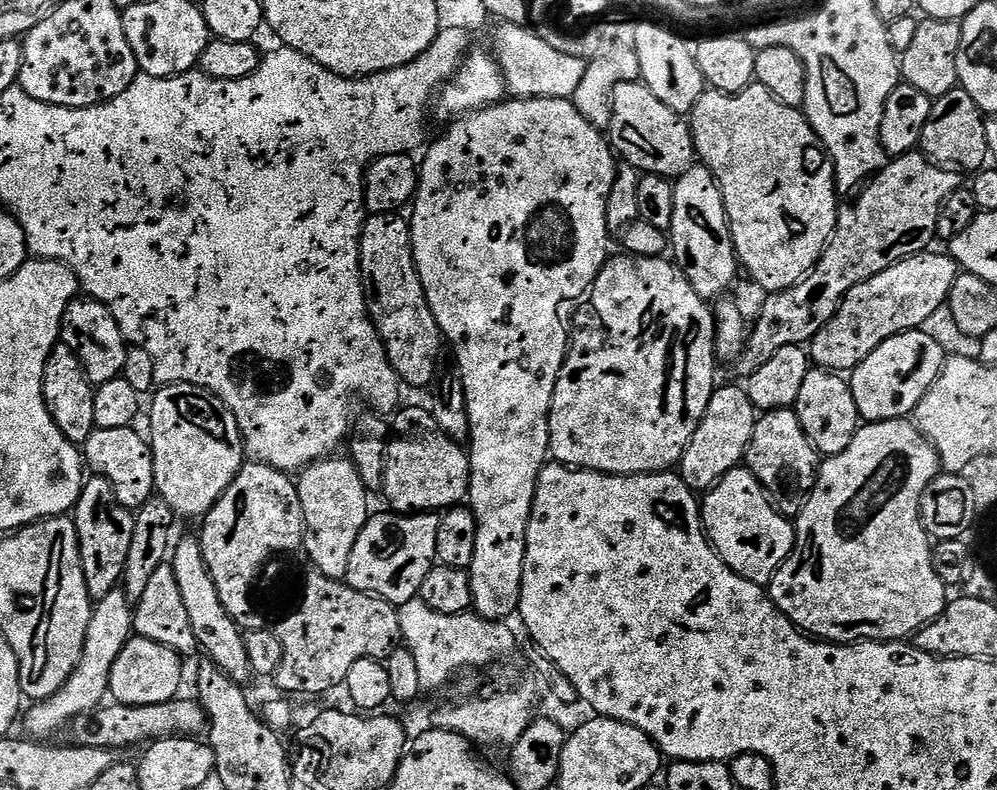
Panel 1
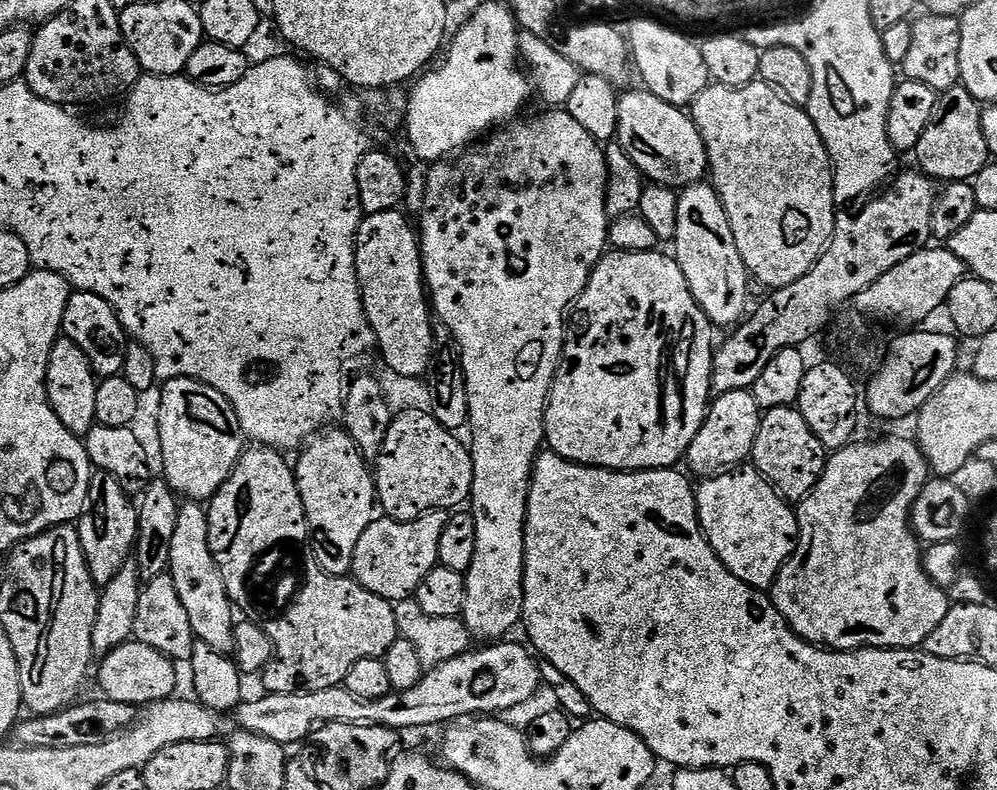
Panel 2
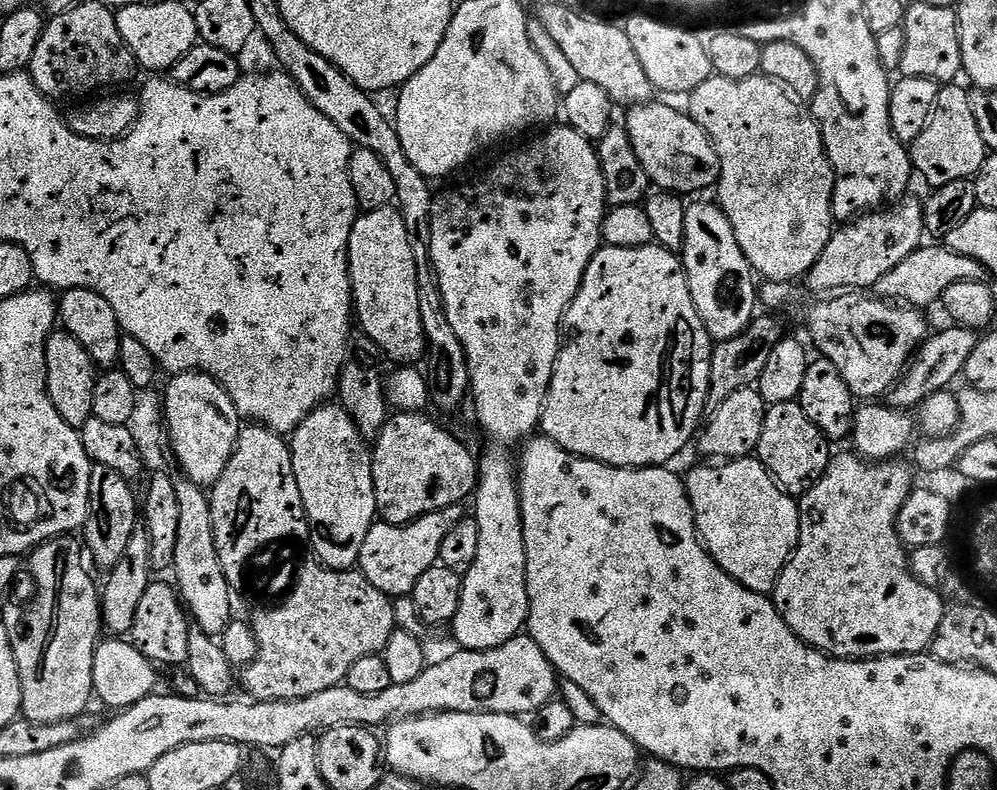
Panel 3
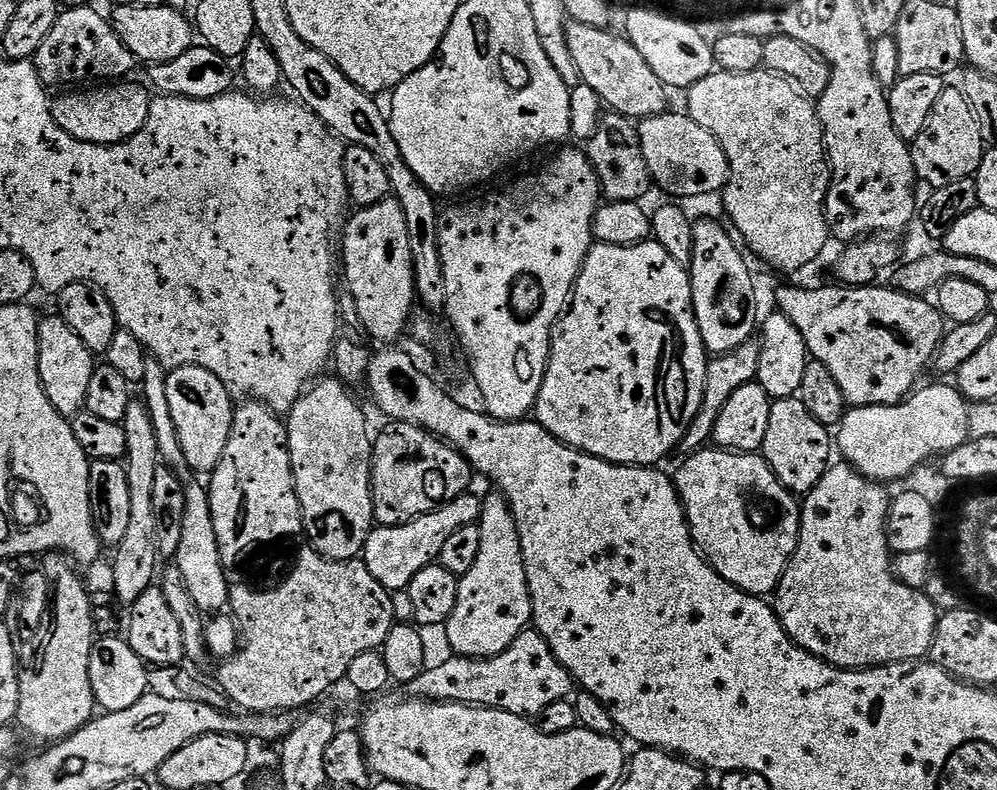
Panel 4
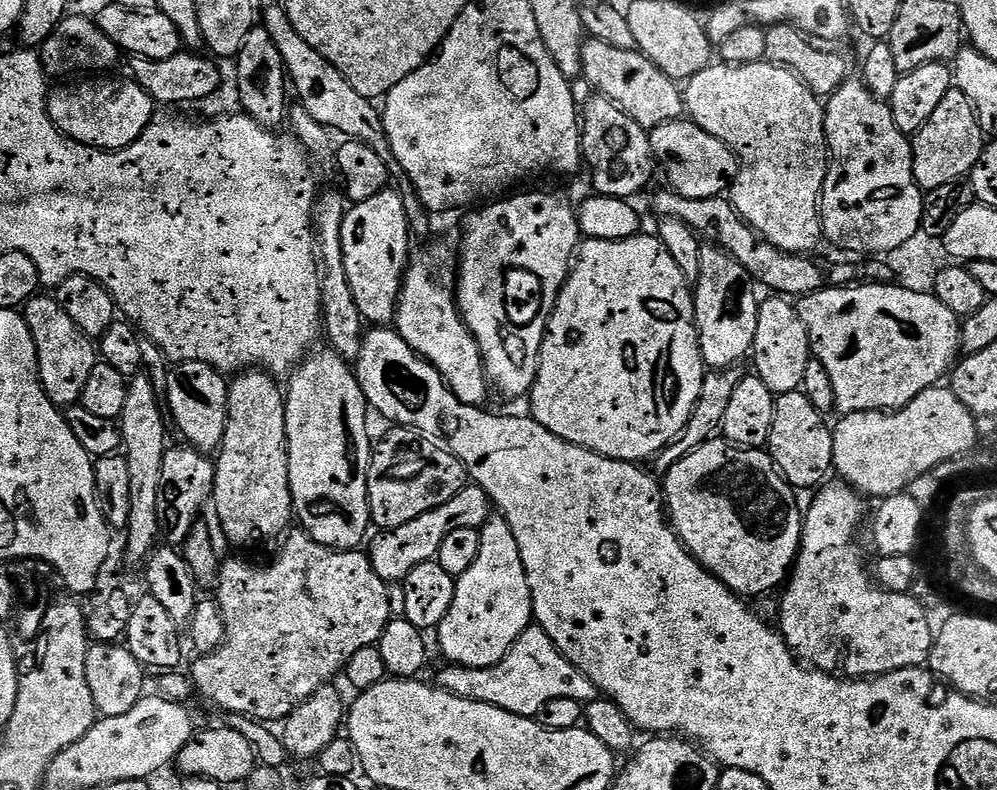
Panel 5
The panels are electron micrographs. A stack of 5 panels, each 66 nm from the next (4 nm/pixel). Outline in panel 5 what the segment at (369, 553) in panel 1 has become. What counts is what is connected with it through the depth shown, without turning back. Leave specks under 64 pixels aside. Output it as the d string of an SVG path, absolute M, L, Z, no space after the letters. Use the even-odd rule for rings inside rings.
M469 483L450 502L414 518L414 522L406 522L406 526L389 528L372 544L370 559L376 573L385 582L403 582L414 570L414 566L422 566L422 562L436 559L438 550L445 540L446 534L463 528L481 528L494 514L492 499L479 486Z

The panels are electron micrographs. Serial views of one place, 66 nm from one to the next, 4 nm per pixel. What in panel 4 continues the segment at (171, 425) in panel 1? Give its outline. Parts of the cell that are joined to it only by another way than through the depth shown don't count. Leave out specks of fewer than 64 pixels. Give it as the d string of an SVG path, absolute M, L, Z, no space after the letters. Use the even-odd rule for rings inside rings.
M182 366L171 369L167 373L166 397L170 406L170 415L174 420L174 428L177 430L178 442L181 443L186 462L196 474L210 474L218 466L222 454L226 450L226 442L230 438L230 426L232 425L232 414L234 411L234 397L222 386L210 370L202 370L202 366Z

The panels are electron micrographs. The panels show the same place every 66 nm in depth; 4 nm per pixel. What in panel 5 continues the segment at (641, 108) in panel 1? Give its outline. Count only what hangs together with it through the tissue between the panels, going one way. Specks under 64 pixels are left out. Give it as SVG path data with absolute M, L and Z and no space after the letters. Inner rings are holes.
M691 119L671 120L651 129L650 146L659 171L668 179L667 187L691 200L715 200L723 197L736 181L736 155L714 134L706 134Z

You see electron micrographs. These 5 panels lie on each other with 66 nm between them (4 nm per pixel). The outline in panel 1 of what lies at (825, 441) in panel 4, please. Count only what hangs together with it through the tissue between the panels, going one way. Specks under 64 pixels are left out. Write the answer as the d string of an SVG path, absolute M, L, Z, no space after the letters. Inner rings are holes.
M779 408L777 412L763 413L754 426L754 438L748 447L746 467L768 494L772 505L782 515L795 518L804 509L812 487L816 485L816 474L820 470L822 457L806 438L802 422L798 422L792 408Z

